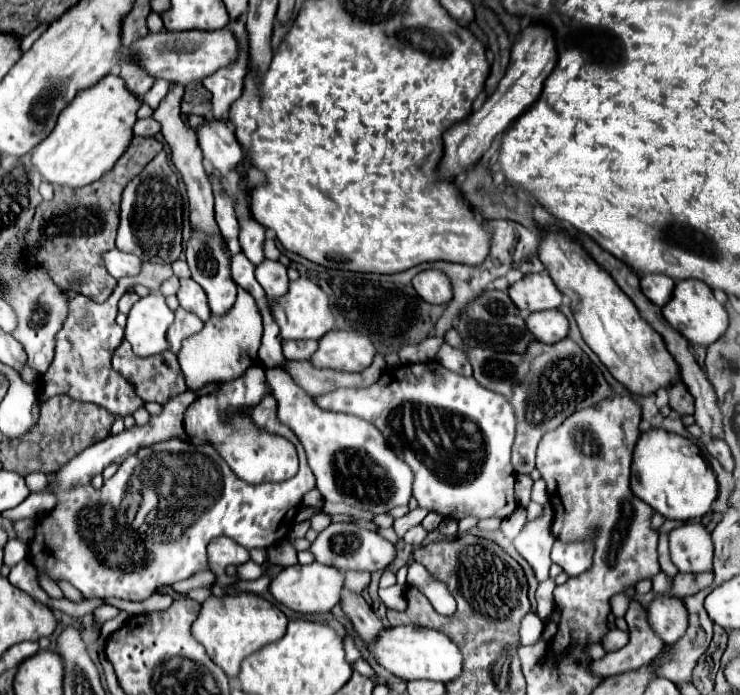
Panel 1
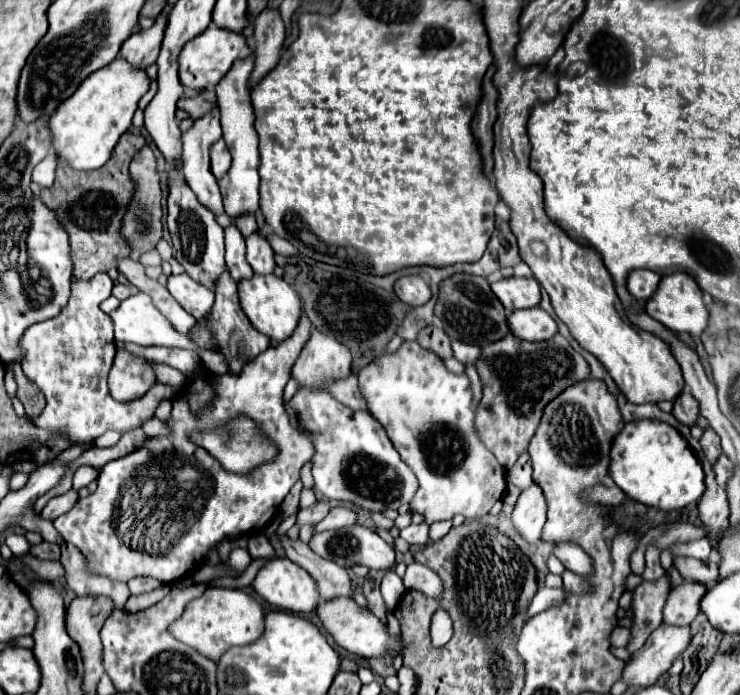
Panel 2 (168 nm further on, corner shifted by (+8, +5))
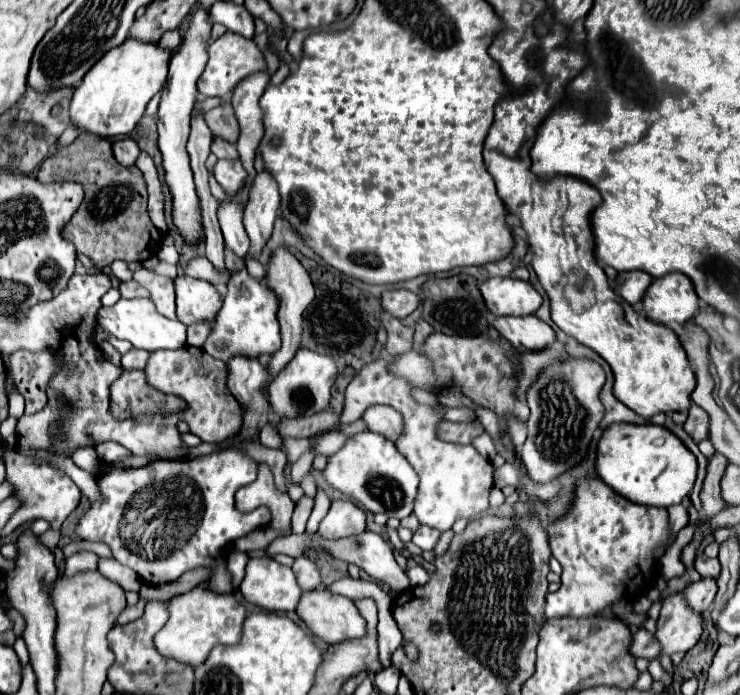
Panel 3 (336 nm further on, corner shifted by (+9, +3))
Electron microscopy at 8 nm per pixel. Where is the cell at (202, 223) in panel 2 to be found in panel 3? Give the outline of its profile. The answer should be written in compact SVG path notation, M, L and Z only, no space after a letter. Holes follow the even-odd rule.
M200 8L192 18L192 26L188 34L184 36L178 54L170 60L168 80L164 84L162 102L158 108L158 148L162 152L162 168L164 168L166 186L172 194L172 226L178 230L184 242L194 246L196 250L200 250L200 246L204 244L204 228L202 228L202 214L200 214L200 198L196 194L196 184L192 178L186 142L190 136L190 112L198 98L196 82L200 74L204 72L204 66L208 60L206 46L210 38L210 28L212 24L208 20L208 12L206 8Z

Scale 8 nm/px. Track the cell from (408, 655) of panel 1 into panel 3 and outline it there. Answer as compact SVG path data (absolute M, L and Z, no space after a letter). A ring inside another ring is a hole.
M320 588L320 590L306 592L302 596L296 612L306 622L306 626L312 630L312 634L316 634L318 638L322 638L328 644L340 644L346 640L356 640L356 638L366 636L366 620L360 616L356 604L352 600L348 600L346 596L332 594L330 590Z

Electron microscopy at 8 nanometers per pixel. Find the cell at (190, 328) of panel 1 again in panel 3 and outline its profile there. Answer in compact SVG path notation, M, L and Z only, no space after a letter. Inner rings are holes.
M138 268L132 274L132 280L136 280L138 284L142 284L148 292L152 302L156 304L156 310L166 316L166 318L176 318L176 306L174 306L174 282L172 278L166 276L158 276L150 270Z

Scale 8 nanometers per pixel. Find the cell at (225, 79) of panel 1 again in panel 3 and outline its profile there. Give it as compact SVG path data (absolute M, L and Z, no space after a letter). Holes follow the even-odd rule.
M216 136L214 140L212 140L212 152L218 156L218 158L238 158L238 152L236 152L236 146L234 144L230 144L230 142L226 142L226 140L222 140L220 136Z

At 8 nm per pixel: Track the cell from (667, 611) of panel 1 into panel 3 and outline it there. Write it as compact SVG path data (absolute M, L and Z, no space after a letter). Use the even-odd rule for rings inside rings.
M702 578L702 580L694 582L694 584L688 584L684 588L682 596L684 596L684 600L686 600L686 604L688 604L688 608L692 612L702 614L712 606L716 590L718 588L716 588L716 580L714 578Z

